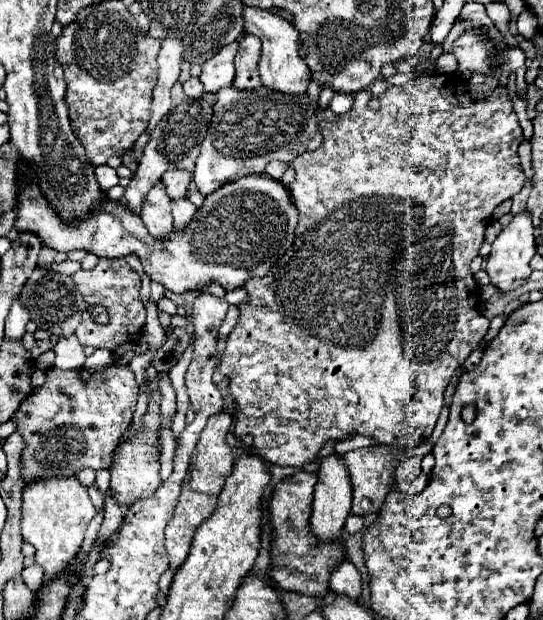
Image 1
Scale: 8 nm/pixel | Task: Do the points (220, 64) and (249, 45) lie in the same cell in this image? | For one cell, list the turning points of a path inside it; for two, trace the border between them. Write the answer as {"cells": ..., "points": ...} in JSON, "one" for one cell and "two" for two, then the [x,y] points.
{"cells":"two","points":[[233,86],[236,77],[235,57],[239,50],[238,40]]}

